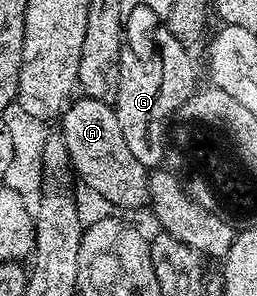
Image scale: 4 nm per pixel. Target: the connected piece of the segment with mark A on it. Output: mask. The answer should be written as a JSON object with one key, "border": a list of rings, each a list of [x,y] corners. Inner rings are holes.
{"border":[[[79,96],[68,105],[61,115],[63,131],[61,137],[63,143],[67,145],[67,151],[71,156],[71,167],[74,173],[92,190],[95,194],[100,194],[107,202],[112,202],[115,206],[120,206],[123,210],[135,210],[138,206],[146,207],[149,202],[149,170],[133,156],[125,136],[121,136],[121,124],[117,124],[117,116],[112,103],[93,100],[86,96]]]}

